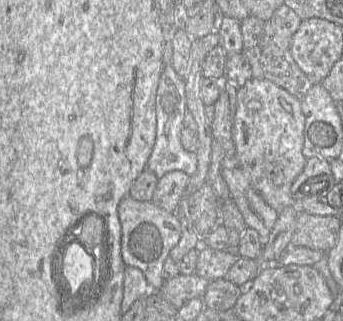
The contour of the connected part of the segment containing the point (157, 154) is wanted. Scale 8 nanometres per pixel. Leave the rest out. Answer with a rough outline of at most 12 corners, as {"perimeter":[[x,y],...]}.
{"perimeter":[[163,65],[156,93],[156,137],[146,169],[158,179],[197,170],[181,144],[185,79]]}

